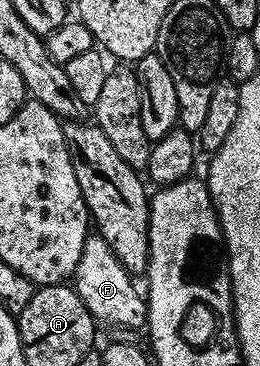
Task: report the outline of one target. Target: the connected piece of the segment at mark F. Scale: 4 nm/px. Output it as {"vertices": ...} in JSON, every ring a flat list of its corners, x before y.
{"vertices":[[86,248,81,253,81,264,75,275,75,289,91,316,101,324,126,326,129,330,144,331,147,326,149,308,143,294,137,291,134,275,126,270,112,249,93,250]]}

